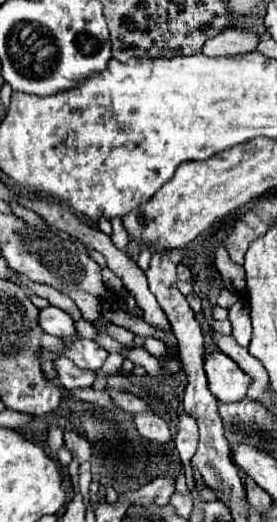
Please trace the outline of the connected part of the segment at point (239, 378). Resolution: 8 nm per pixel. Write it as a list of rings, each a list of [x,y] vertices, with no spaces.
[[[213,352],[205,358],[205,372],[211,394],[221,404],[241,402],[247,396],[251,376],[245,374],[229,356]]]

